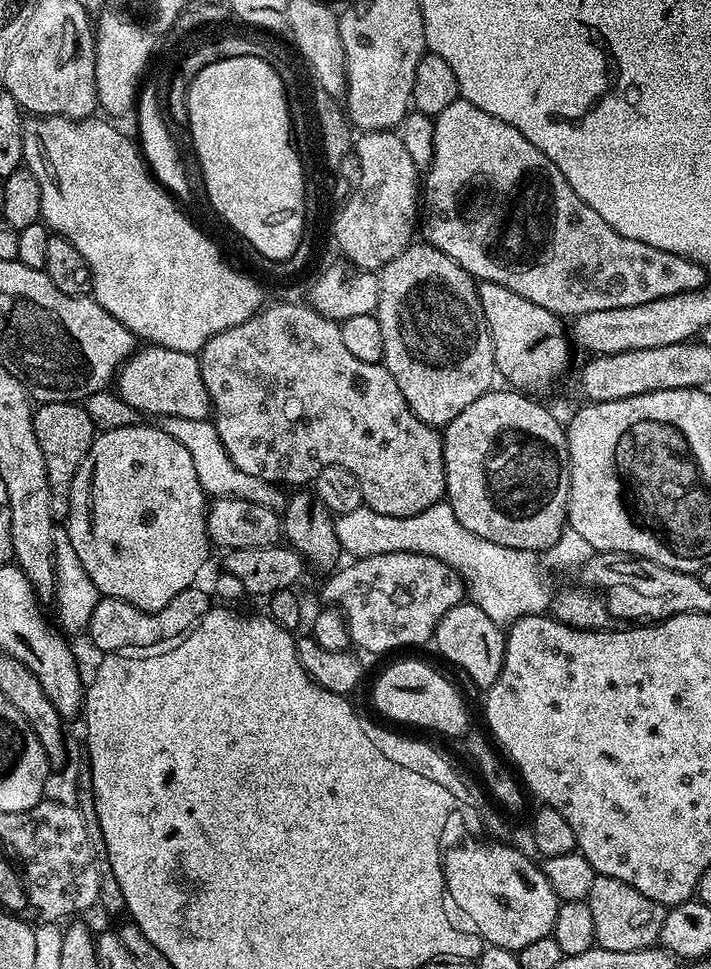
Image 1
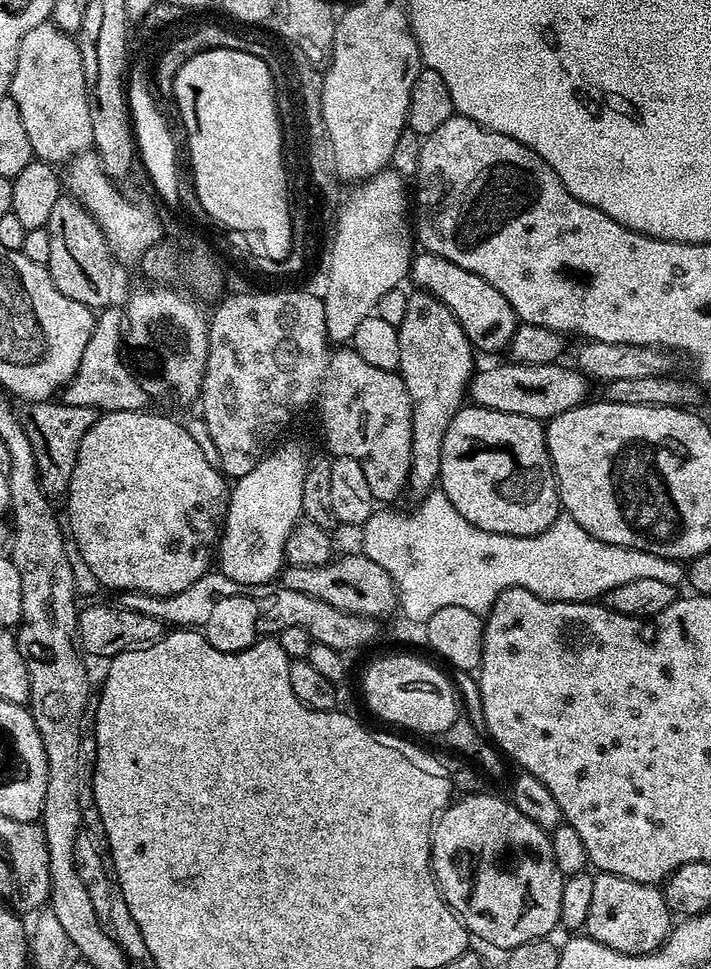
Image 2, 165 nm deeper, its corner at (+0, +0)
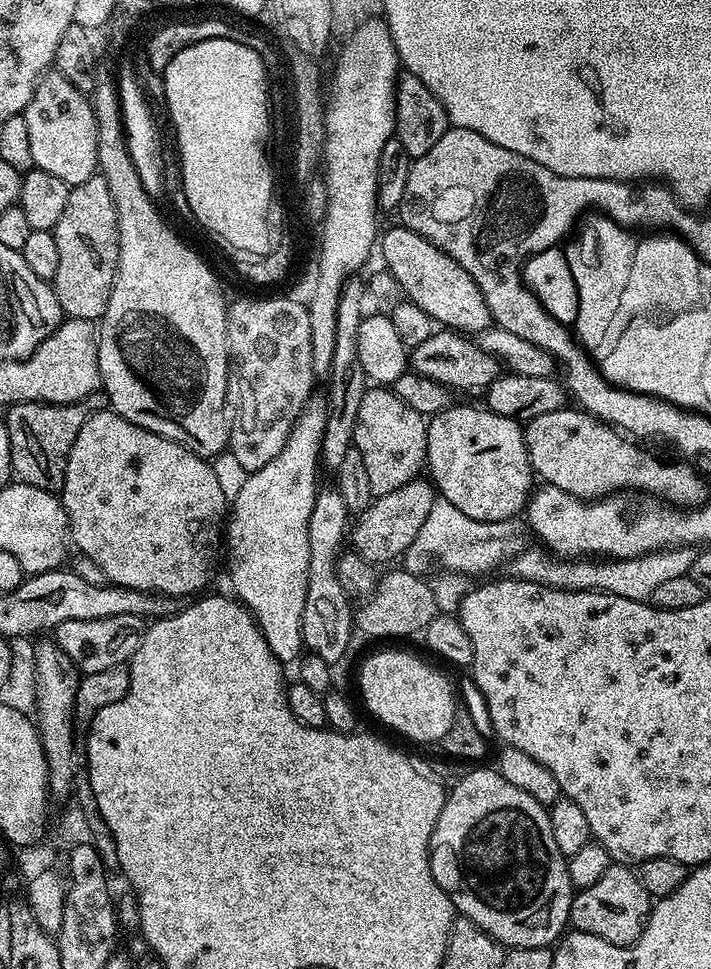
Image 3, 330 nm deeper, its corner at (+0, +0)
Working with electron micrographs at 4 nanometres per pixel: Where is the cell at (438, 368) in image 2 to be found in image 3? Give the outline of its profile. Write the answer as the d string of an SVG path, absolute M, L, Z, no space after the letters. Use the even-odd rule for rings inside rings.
M417 478L398 490L385 496L377 496L364 512L355 517L350 528L350 544L363 560L373 566L399 561L418 535L418 530L426 521L430 506L434 505L438 493L427 479Z

